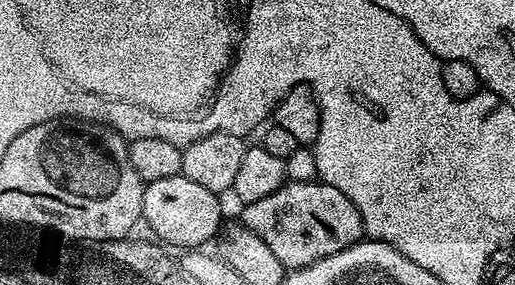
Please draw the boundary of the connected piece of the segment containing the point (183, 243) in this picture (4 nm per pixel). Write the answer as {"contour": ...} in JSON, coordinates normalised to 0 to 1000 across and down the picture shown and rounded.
{"contour":[[[357,614],[326,618],[326,632],[282,642],[280,716],[274,775],[293,807],[309,853],[369,884],[375,863],[392,870],[400,846],[414,839],[435,789],[425,684],[404,674],[404,660],[365,632]]]}

